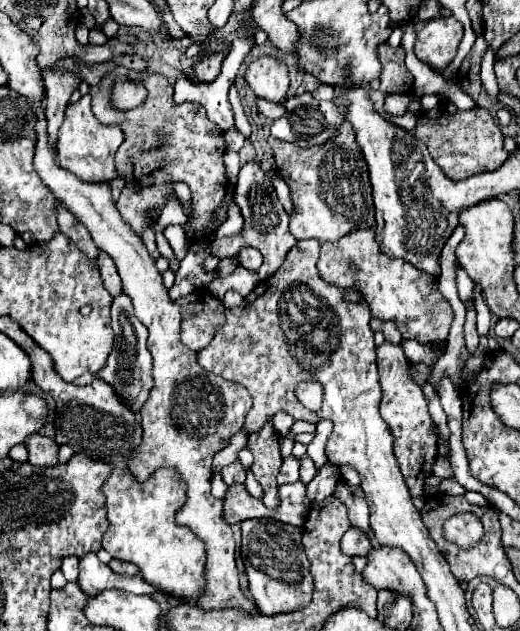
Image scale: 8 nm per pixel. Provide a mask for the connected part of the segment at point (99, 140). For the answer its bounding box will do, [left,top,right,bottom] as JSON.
[58,95,124,181]

